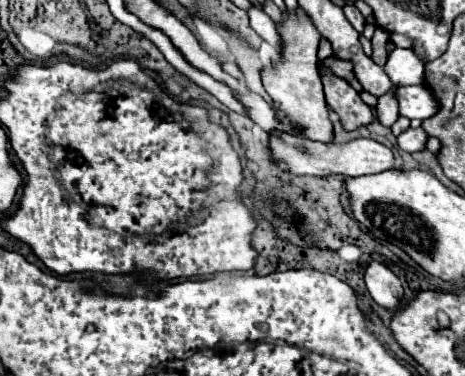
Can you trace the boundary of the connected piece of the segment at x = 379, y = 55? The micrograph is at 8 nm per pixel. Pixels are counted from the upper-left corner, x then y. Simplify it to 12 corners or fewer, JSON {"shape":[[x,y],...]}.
{"shape":[[378,27],[372,37],[372,61],[386,63],[386,45],[390,33]]}

